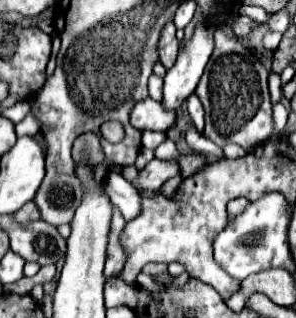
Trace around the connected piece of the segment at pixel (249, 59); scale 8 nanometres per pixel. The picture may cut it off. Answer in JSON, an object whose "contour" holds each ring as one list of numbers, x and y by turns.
{"contour":[[215,33,215,51,207,63,207,69,195,89,205,107,203,135,219,147,237,143,245,151,255,149,269,139,273,131,271,99,267,89,269,71,257,61,257,57,241,43,239,37]]}

